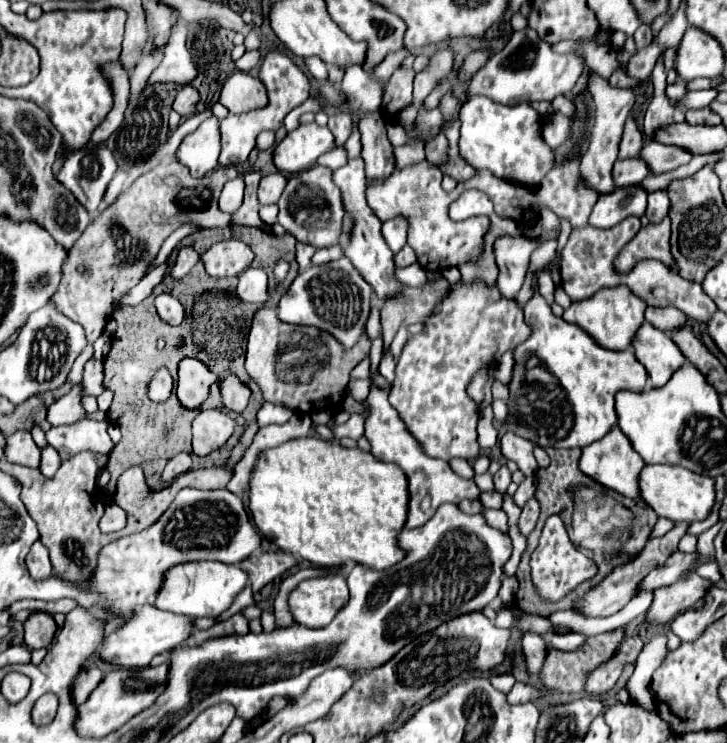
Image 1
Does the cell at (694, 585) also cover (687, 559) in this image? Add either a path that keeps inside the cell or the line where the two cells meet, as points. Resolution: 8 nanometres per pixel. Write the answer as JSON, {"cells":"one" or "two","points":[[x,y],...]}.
{"cells":"two","points":[[654,593],[655,590],[658,590],[659,588],[670,586],[671,584],[676,584],[677,582],[679,582],[679,580],[685,579],[687,575]]}

